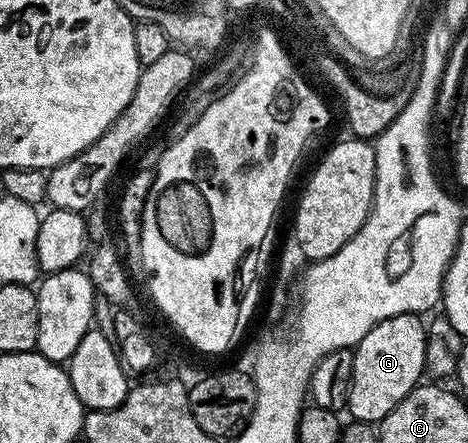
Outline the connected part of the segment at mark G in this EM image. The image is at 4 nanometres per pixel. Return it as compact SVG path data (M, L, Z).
M418 315L388 317L377 323L360 340L357 347L353 348L354 364L352 365L352 381L350 382L348 400L348 412L350 411L349 418L351 420L360 423L381 424L382 418L388 413L392 413L392 409L396 409L396 405L400 405L400 401L404 401L404 397L408 397L408 393L419 386L421 379L418 378L423 378L426 370L424 353L426 352L427 328L427 324L421 323L420 320Z

